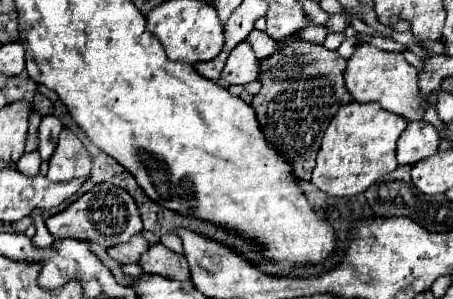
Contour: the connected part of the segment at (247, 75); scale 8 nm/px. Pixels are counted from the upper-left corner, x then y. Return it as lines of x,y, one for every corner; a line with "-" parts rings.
243,41
243,43
239,43
239,47
235,47
231,51
221,79
229,85
245,85
245,83
255,81
257,75
259,75
257,57
255,57
251,45
247,41

